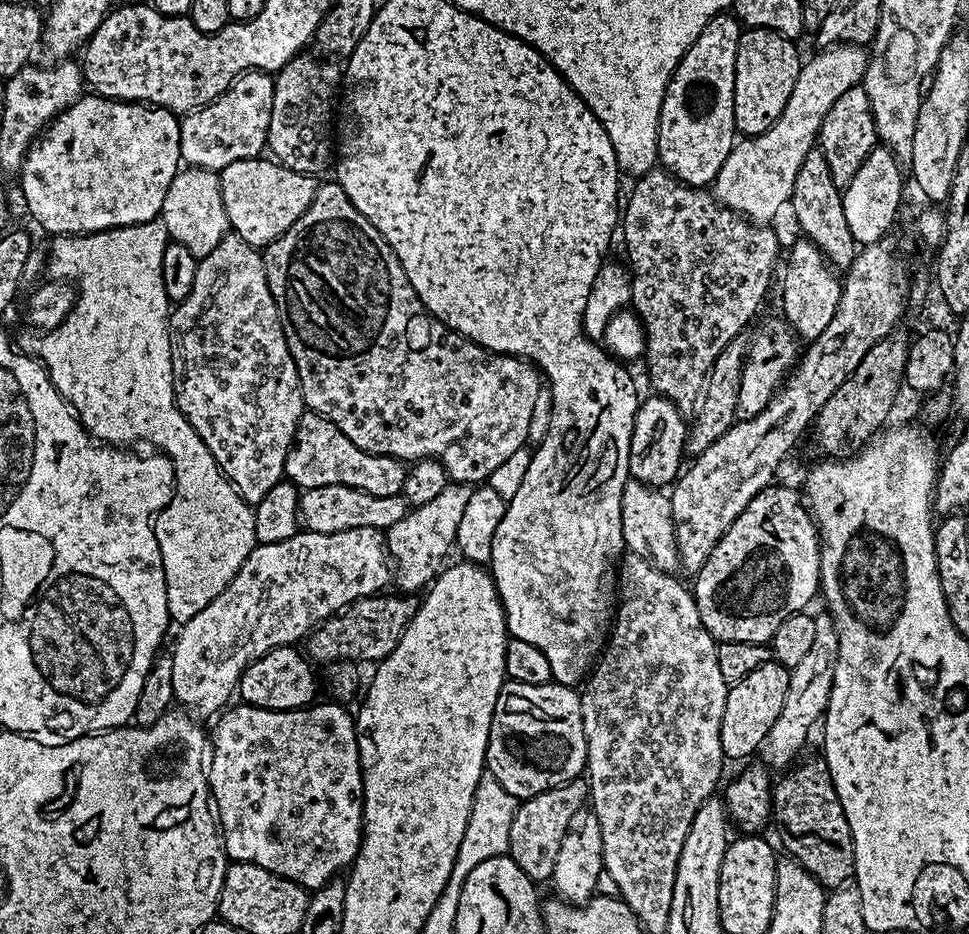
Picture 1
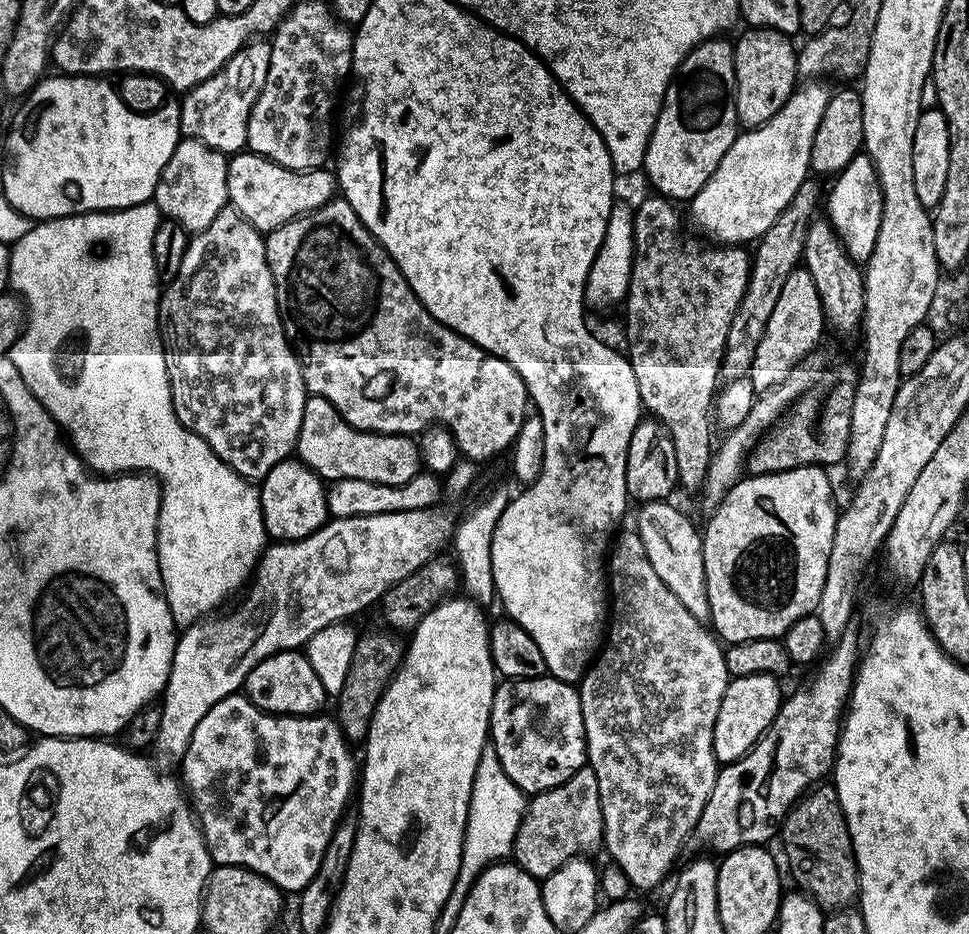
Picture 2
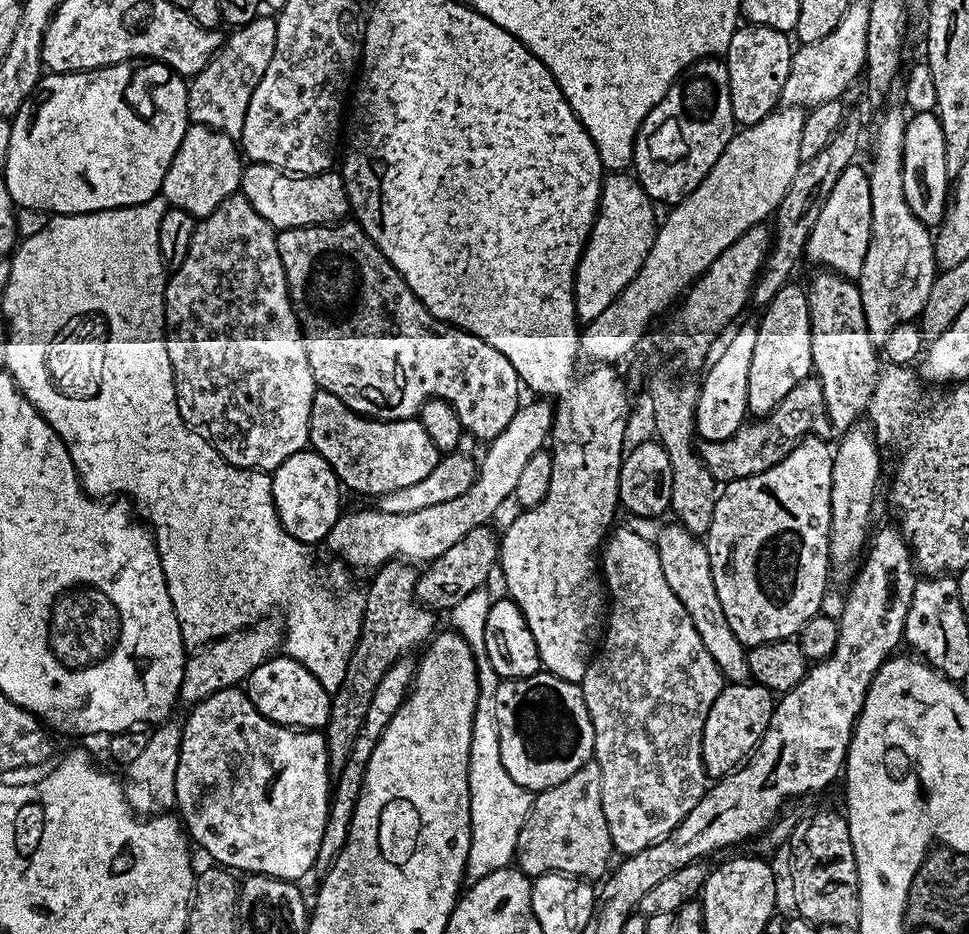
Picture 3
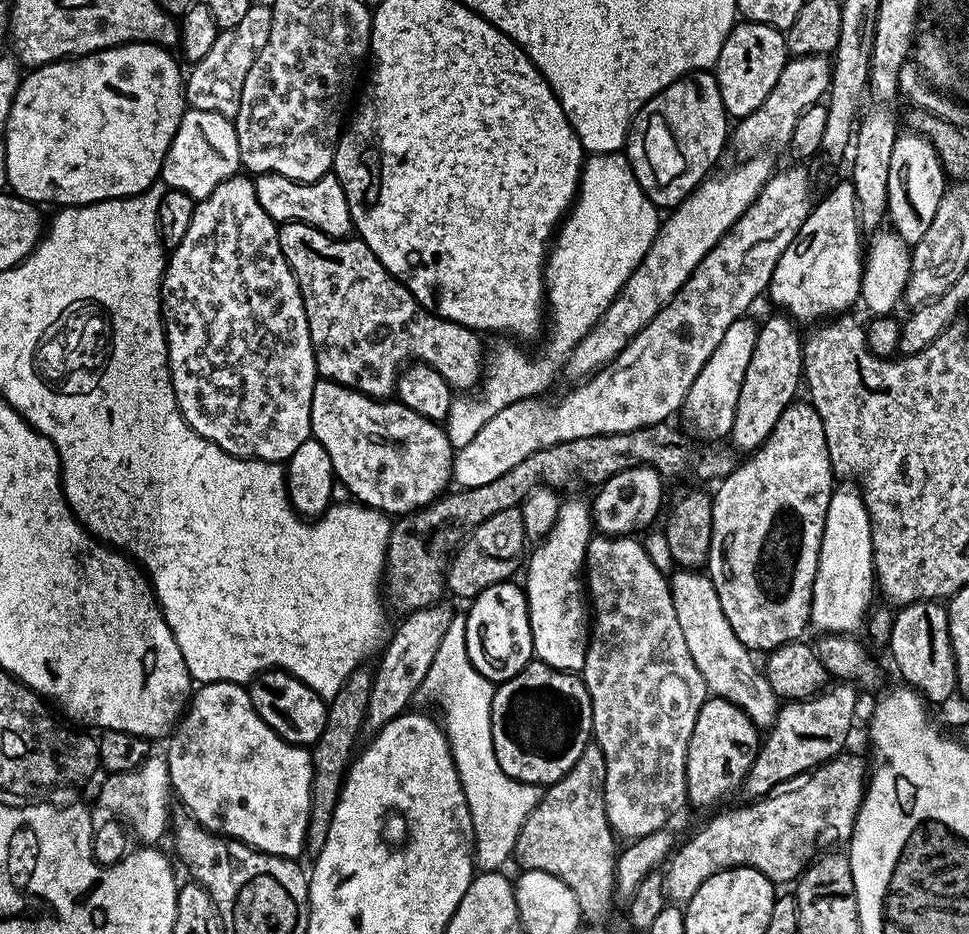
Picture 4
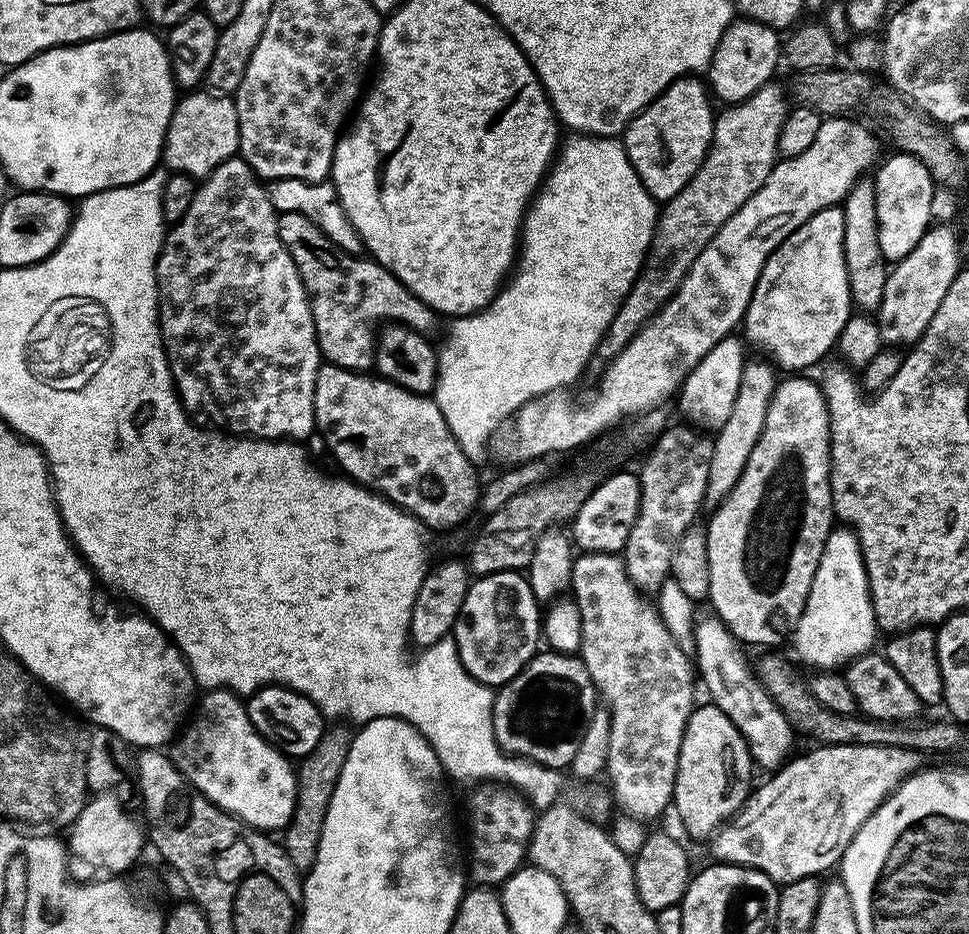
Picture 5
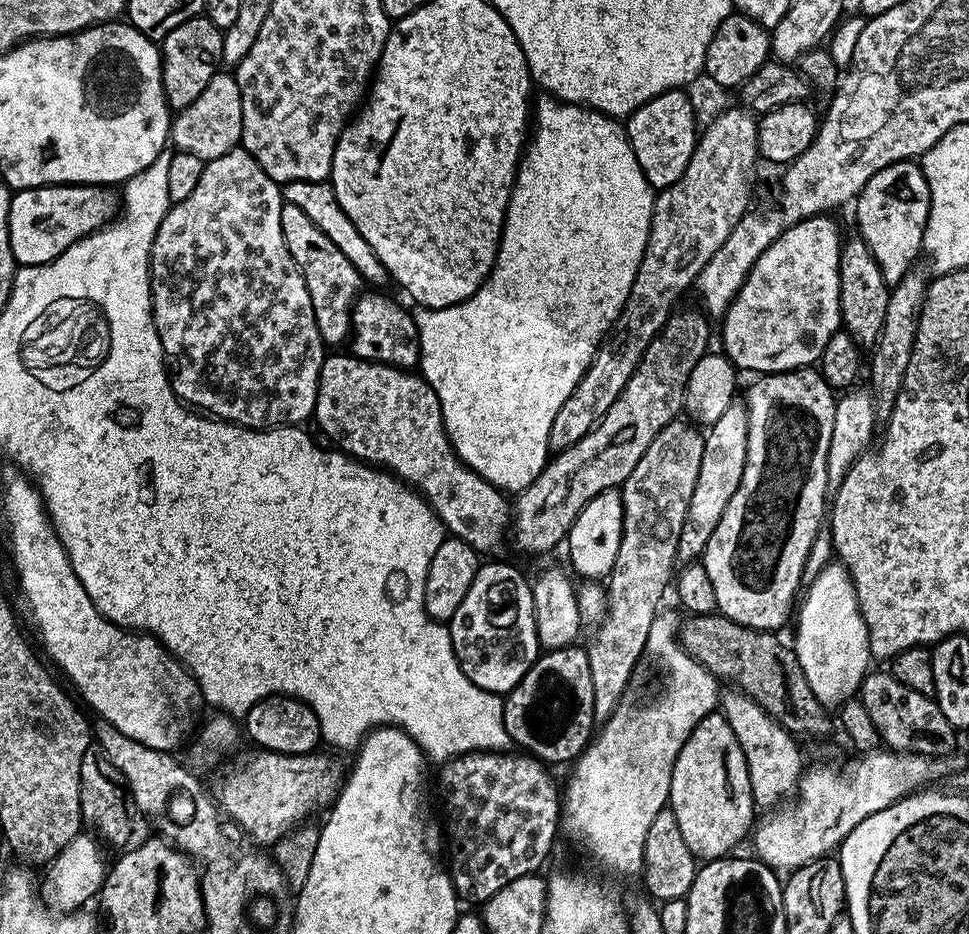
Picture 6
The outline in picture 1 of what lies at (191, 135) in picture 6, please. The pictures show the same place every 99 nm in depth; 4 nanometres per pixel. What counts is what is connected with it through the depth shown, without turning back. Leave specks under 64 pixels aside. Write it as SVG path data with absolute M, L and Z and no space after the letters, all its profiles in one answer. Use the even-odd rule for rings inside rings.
M181 167L166 190L159 219L164 221L169 237L186 246L190 254L198 258L210 254L210 250L214 250L214 246L218 246L218 242L230 232L219 175L210 168Z

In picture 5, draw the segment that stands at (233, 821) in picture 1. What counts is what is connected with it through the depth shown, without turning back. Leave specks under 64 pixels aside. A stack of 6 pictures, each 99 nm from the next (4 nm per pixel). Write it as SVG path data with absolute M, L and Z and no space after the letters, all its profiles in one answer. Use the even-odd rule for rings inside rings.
M208 690L203 695L201 700L199 697L198 707L195 709L196 717L194 712L171 745L170 755L177 770L192 783L197 792L214 802L214 806L218 806L223 812L237 816L249 828L259 828L260 831L269 834L279 833L287 828L296 805L297 769L293 761L283 752L279 752L269 740L265 740L262 734L258 734L248 717L245 701L237 693Z

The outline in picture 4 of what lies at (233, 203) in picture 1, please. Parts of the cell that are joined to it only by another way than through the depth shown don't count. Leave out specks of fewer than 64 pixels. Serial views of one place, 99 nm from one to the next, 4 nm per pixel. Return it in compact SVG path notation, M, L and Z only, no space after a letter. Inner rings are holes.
M265 172L257 175L255 181L258 202L262 202L262 210L266 210L266 214L270 214L272 220L277 222L297 220L314 226L333 238L348 238L353 235L348 199L342 190L342 182L334 174L323 176L307 184L282 178L273 172Z

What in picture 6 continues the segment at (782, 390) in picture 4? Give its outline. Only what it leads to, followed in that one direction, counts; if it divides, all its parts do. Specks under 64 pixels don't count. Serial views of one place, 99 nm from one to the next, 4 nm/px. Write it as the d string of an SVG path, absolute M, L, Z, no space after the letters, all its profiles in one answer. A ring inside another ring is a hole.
M734 402L703 433L705 450L702 451L702 462L698 471L697 486L690 497L688 516L682 526L678 538L675 559L681 565L699 561L704 555L706 542L710 542L710 534L714 534L714 526L722 518L726 506L730 506L730 498L734 498L734 490L738 490L738 482L742 482L742 470L746 466L746 442L748 441L748 410L743 403Z

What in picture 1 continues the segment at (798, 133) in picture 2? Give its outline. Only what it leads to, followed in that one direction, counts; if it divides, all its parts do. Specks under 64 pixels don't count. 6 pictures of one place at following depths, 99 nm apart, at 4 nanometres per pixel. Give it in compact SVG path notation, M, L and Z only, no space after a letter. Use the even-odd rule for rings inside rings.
M844 44L828 46L817 56L803 61L800 73L794 82L794 90L790 94L790 102L786 102L786 110L760 136L750 136L733 144L732 152L722 162L722 170L718 170L714 181L714 195L725 208L737 212L751 223L767 225L780 211L785 211L791 201L794 190L794 178L798 178L806 154L817 147L820 127L830 114L830 106L846 94L846 90L857 87L864 79L864 71L868 68L869 53L863 47Z

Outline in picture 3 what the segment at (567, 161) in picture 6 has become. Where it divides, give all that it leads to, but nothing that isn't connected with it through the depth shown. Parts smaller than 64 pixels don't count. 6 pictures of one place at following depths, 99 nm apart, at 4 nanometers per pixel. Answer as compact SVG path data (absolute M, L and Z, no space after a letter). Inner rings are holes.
M627 171L605 175L604 184L600 187L600 207L596 210L596 220L592 223L588 245L584 247L576 267L576 314L581 321L596 320L598 314L602 314L602 310L606 310L606 306L620 296L620 291L632 281L634 274L638 274L652 239L656 237L658 216L656 220L656 212L652 208L655 208L654 201L646 195L635 175Z

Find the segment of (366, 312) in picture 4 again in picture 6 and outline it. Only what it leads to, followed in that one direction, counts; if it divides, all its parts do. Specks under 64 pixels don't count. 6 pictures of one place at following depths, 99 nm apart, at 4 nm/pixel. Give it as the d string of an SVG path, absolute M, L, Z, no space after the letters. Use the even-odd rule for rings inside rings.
M286 203L282 206L282 238L290 258L294 258L306 282L306 290L310 290L310 306L314 306L314 322L318 326L318 334L324 339L325 345L340 344L343 340L345 343L352 330L352 303L365 287L365 280L358 274L358 270L354 270L354 266L350 266L350 258L346 258L346 254L342 254L342 250L338 250L338 246L334 246L334 242L330 242L330 238L326 238L326 234L322 234L322 230L318 230L318 226L314 226L314 222L310 222L310 218L298 210L298 206Z

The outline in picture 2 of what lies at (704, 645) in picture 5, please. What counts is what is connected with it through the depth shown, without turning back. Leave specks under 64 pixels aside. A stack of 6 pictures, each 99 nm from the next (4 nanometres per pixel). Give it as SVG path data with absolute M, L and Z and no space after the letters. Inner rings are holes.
M649 500L639 505L640 513L636 516L634 531L642 538L642 546L646 546L646 558L650 558L650 566L654 566L654 574L670 586L674 598L694 614L701 622L711 621L710 602L708 601L708 591L706 590L706 570L704 569L704 541L701 529L696 528L696 524L680 508L675 508L672 502L663 500Z

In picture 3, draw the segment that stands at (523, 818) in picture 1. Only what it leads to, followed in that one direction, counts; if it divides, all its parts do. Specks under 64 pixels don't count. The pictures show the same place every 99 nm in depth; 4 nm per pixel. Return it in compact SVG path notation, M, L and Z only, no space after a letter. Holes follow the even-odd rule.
M593 758L574 770L566 782L533 795L532 809L518 834L514 864L529 878L545 876L548 872L593 878L603 877L609 871L611 856L614 849L602 810L602 770Z

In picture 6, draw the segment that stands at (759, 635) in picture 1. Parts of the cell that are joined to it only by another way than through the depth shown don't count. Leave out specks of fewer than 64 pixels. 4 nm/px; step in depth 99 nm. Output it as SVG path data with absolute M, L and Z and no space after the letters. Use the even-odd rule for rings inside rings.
M793 370L791 372L778 372L764 374L748 388L748 441L746 442L746 466L742 470L742 482L738 482L738 490L734 490L734 498L730 498L730 506L722 514L718 526L714 526L714 534L710 534L710 542L706 542L702 563L706 574L710 574L710 582L714 586L714 598L718 612L744 627L753 628L756 631L775 633L788 620L788 615L793 615L794 605L801 591L800 580L805 579L804 567L806 558L810 554L810 546L814 546L814 538L822 530L826 520L826 505L830 500L830 485L828 483L828 451L830 450L830 434L834 430L834 410L836 409L837 397L834 390L819 371L816 370Z

